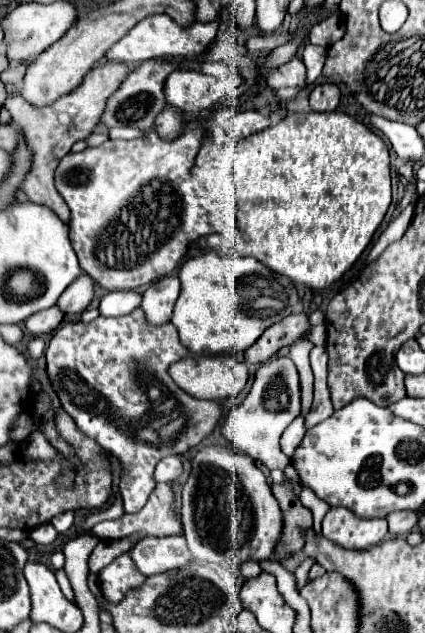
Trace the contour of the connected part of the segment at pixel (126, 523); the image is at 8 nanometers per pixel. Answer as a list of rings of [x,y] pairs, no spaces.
[[[158,483],[154,491],[150,493],[150,499],[146,507],[134,515],[122,515],[120,519],[114,521],[102,521],[92,527],[92,535],[96,535],[102,541],[116,541],[116,539],[126,539],[130,535],[140,535],[140,539],[146,537],[168,537],[168,535],[180,535],[182,533],[182,521],[176,515],[174,507],[174,489],[170,483]]]

